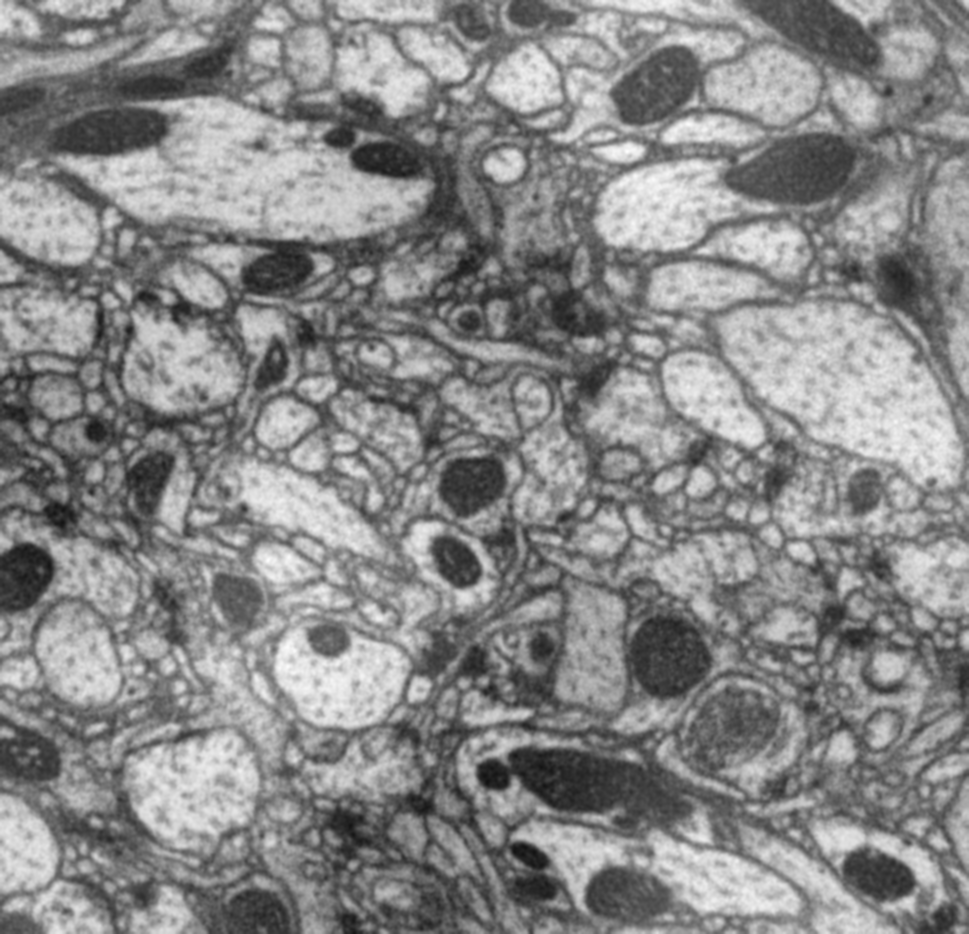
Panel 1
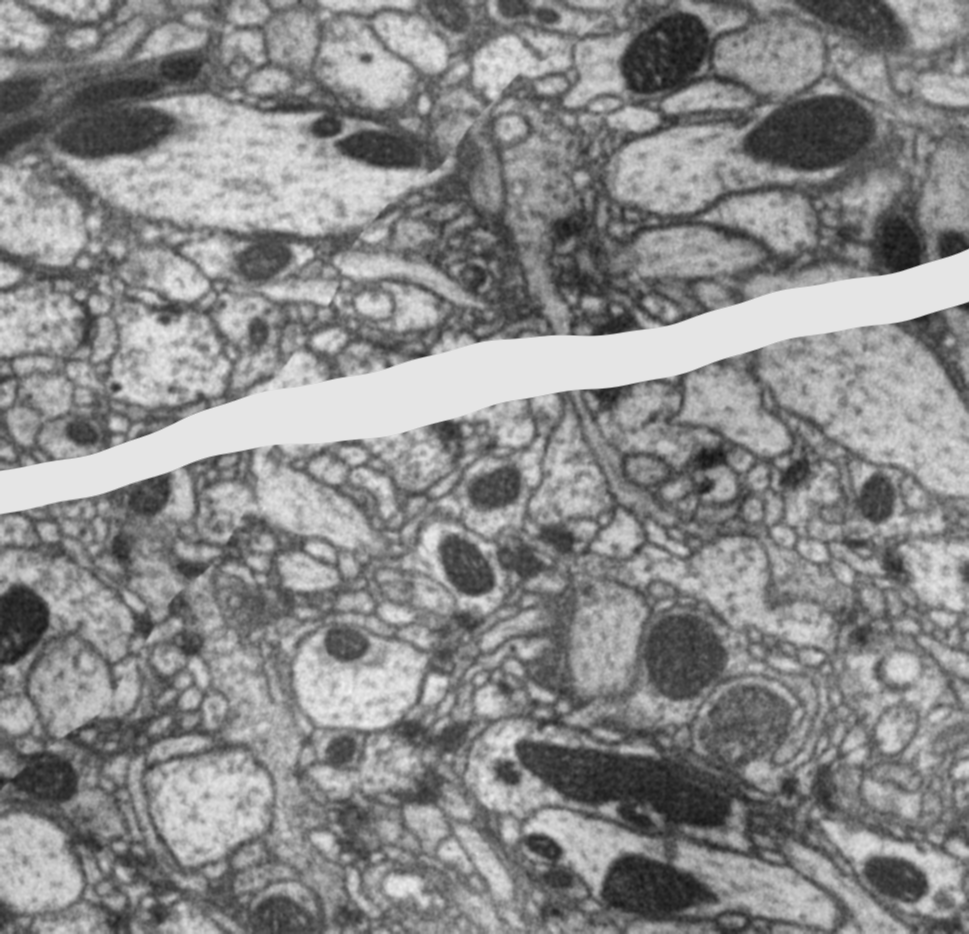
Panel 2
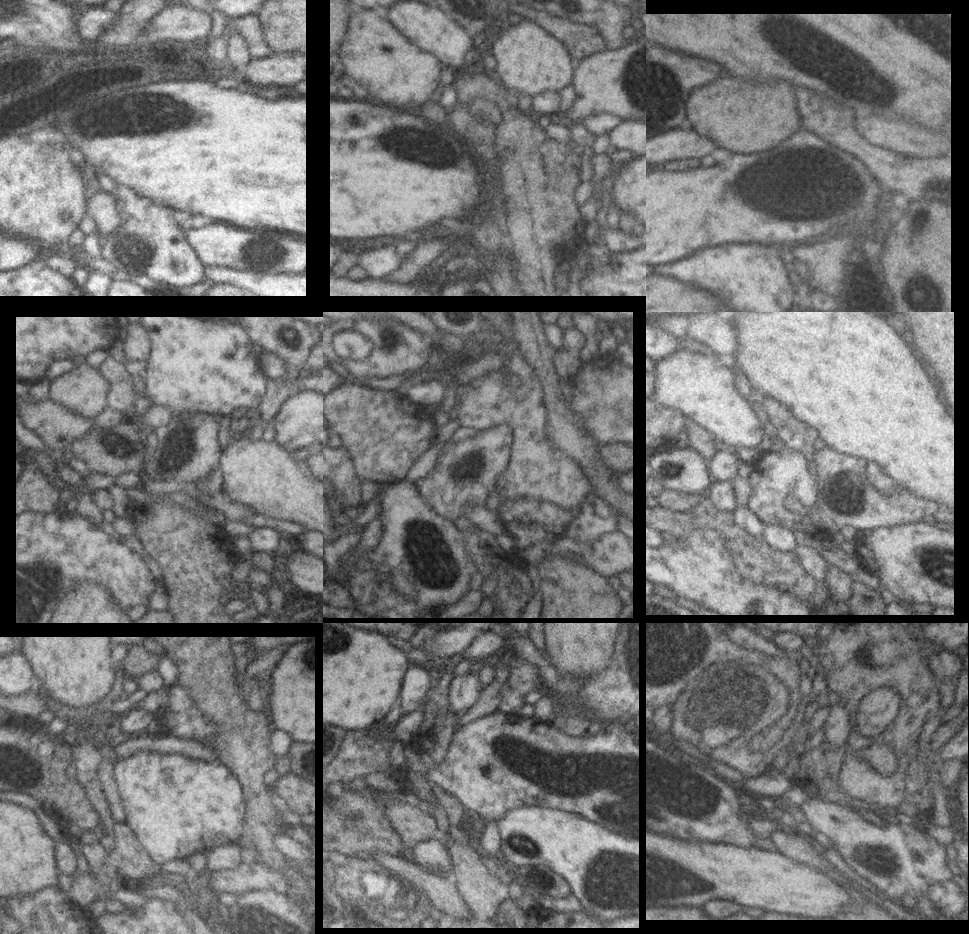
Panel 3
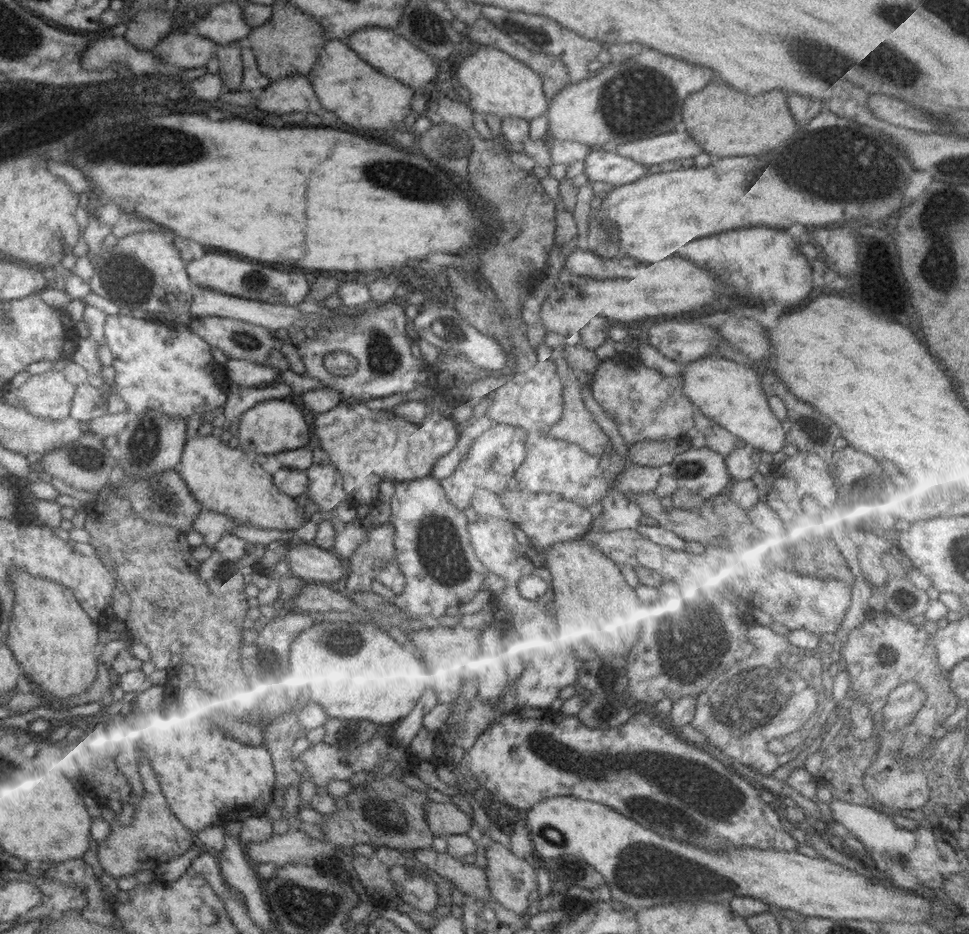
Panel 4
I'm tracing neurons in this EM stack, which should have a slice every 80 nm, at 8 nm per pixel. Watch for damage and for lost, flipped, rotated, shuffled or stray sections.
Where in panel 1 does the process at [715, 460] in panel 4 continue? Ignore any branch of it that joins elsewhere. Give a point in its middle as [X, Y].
[703, 483]

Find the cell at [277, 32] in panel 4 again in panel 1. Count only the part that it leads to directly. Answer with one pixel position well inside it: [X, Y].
[309, 50]

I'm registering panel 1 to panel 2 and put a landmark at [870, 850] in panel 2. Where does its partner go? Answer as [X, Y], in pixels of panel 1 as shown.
[854, 846]

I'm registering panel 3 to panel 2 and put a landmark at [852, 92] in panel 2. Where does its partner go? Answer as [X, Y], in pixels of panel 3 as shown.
[828, 142]

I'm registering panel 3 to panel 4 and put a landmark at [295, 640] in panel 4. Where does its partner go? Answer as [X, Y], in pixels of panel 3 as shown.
[283, 662]

